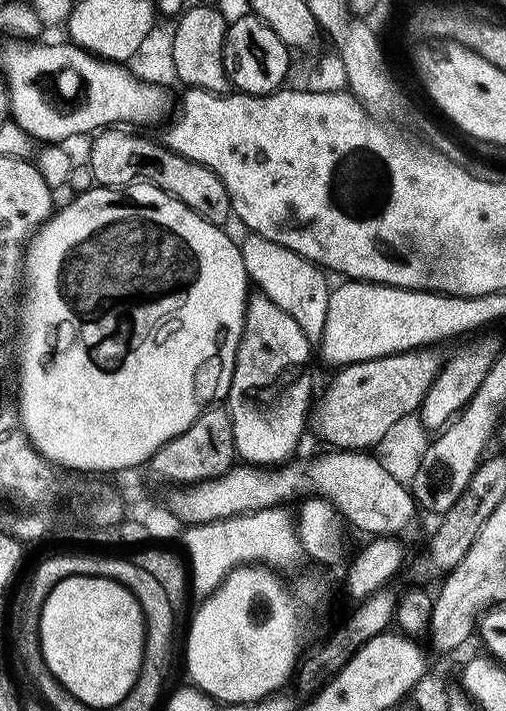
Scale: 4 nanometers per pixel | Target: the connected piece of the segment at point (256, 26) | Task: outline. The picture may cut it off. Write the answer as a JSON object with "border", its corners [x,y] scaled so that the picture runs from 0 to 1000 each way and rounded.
{"border":[[[488,21],[453,32],[443,52],[443,97],[457,122],[484,135],[526,135],[543,129],[569,107],[569,63],[534,42],[526,30]]]}

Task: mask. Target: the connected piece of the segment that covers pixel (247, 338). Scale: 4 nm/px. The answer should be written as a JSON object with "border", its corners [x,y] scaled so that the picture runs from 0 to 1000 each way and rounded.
{"border":[[[512,408],[500,409],[496,415],[492,415],[490,426],[482,429],[482,463],[478,464],[474,480],[470,481],[466,513],[458,522],[458,536],[451,544],[451,556],[447,558],[447,572],[451,581],[458,585],[458,609],[462,610],[462,623],[466,624],[466,640],[484,654],[551,655],[579,646],[581,637],[577,637],[577,634],[587,630],[589,622],[601,608],[605,585],[609,591],[607,579],[603,582],[603,579],[597,578],[601,574],[599,567],[605,563],[603,557],[589,551],[581,553],[587,546],[597,551],[605,551],[613,546],[613,534],[603,529],[605,515],[601,512],[609,506],[609,491],[613,491],[613,482],[609,481],[605,471],[597,467],[597,463],[589,459],[587,453],[581,453],[579,447],[573,447],[571,442],[565,442],[561,436],[551,435],[534,419],[524,416]]]}

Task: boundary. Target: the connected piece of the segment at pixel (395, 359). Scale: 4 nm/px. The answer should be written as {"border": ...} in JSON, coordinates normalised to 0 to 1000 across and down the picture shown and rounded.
{"border":[[[842,489],[729,508],[678,513],[642,549],[621,582],[630,608],[662,632],[717,634],[745,629],[763,606],[791,588],[820,581],[870,519],[870,506]]]}

